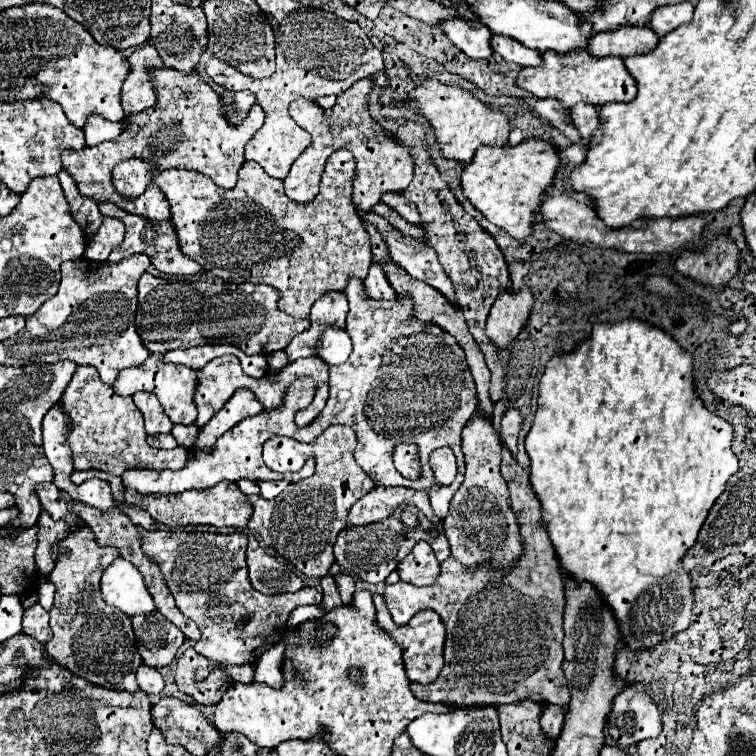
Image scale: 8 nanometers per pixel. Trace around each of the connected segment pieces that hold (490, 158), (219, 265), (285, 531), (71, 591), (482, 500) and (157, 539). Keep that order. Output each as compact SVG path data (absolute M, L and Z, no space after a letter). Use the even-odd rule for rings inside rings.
M526 139L516 147L480 147L460 175L464 197L496 227L522 241L532 233L532 219L558 169L558 153L546 141Z
M334 151L330 157L328 157L328 163L326 163L326 171L322 175L322 183L320 183L320 191L316 195L314 201L310 203L292 203L292 199L286 197L284 193L284 185L280 179L272 179L262 167L256 167L256 163L244 163L240 173L238 173L238 185L232 189L232 191L224 191L222 187L216 187L216 183L212 183L212 179L208 179L206 175L202 173L196 173L196 171L186 171L186 169L158 169L156 165L144 161L144 159L132 159L132 161L124 161L120 163L118 167L114 167L114 173L112 173L112 181L114 181L114 187L116 187L116 193L120 193L122 197L128 197L128 199L134 199L134 197L140 197L146 187L150 183L154 183L168 199L170 203L170 221L176 229L176 235L178 235L178 245L180 245L180 251L194 259L204 271L212 273L214 277L220 277L228 283L264 283L264 285L270 285L274 287L280 297L278 297L278 309L292 315L292 317L300 317L300 319L310 319L310 309L314 305L316 299L320 299L322 295L326 295L328 291L344 291L346 285L348 285L348 279L350 277L358 277L360 281L366 279L368 275L368 269L372 265L372 251L370 251L370 243L368 243L368 233L364 231L362 227L362 219L358 217L356 209L352 207L352 181L354 181L354 175L356 175L356 161L354 161L354 155L348 153L348 151Z
M332 425L318 437L316 473L300 483L290 483L276 499L250 495L254 515L248 529L254 529L262 541L290 561L306 577L324 577L332 567L332 547L338 533L348 525L350 507L376 485L354 461L356 434L350 427Z
M82 527L80 531L74 531L64 541L60 541L60 557L58 557L54 571L50 573L50 581L56 587L54 607L50 611L50 627L52 627L54 637L44 647L48 651L48 655L60 667L64 667L66 671L70 671L78 677L84 677L88 683L106 687L106 689L136 693L138 691L136 671L142 665L142 659L140 659L140 653L136 651L136 639L134 639L130 617L124 615L122 611L116 611L114 607L108 607L100 599L100 591L98 591L100 575L102 575L104 567L108 567L108 563L112 563L118 557L120 557L120 553L116 553L116 547L100 547L98 543L94 543L88 527Z
M476 411L462 431L462 451L466 457L466 475L450 501L450 511L442 521L452 555L466 567L482 561L510 567L522 553L518 519L508 503L508 487L500 475L500 439L486 415Z
M140 529L140 533L144 535L144 551L152 561L156 561L162 567L168 589L174 595L178 609L186 617L190 617L202 631L202 637L194 645L194 649L206 659L222 661L222 663L236 663L236 665L256 663L260 655L268 651L270 645L274 647L276 643L280 643L280 637L286 627L286 619L296 607L322 603L322 595L312 587L302 587L296 593L286 593L286 595L276 595L276 597L258 593L250 585L250 579L248 579L248 567L246 567L248 537L246 533L222 535L222 533L200 533L200 531L188 533L188 531L146 531L146 529ZM246 613L250 613L252 619L244 629L238 629L236 621Z

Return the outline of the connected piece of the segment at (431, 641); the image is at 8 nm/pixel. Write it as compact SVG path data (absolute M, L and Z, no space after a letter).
M380 595L374 597L374 605L376 605L376 625L388 633L400 647L402 647L402 659L404 659L404 669L406 669L406 677L410 683L420 683L420 685L428 685L432 683L440 669L442 669L442 649L444 649L444 623L438 619L438 615L432 609L424 609L418 611L412 621L404 627L396 627L388 615L386 603Z

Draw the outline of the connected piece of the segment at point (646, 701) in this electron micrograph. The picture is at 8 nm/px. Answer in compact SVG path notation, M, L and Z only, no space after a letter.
M640 685L626 687L612 701L608 733L620 747L630 747L644 739L658 737L662 731L660 717L660 707L652 703Z

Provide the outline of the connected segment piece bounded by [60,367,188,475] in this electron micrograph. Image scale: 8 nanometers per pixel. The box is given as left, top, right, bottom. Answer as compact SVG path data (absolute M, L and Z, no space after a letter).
M78 367L74 379L70 379L68 387L60 399L68 417L72 417L74 431L68 435L68 443L72 449L74 471L98 469L110 475L122 475L126 469L172 469L178 471L186 465L188 449L176 447L172 451L152 449L146 443L146 435L142 429L140 413L132 397L120 397L114 389L100 381L98 371L94 367Z

